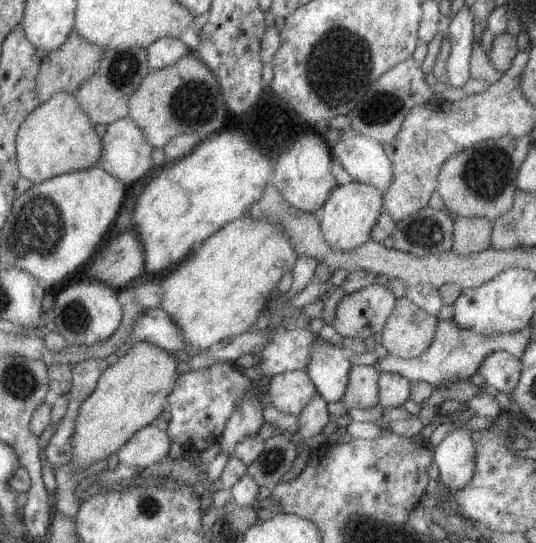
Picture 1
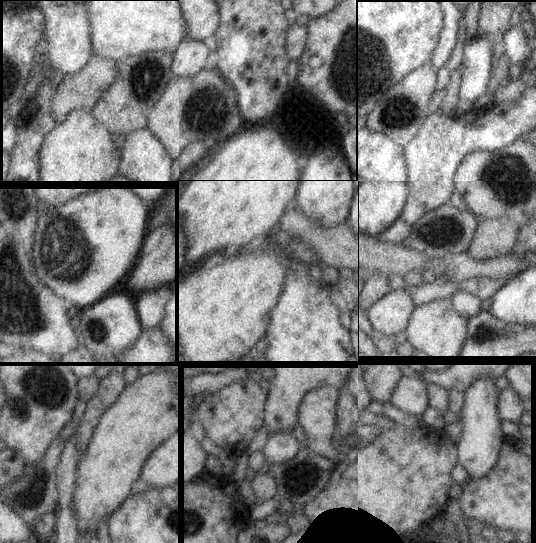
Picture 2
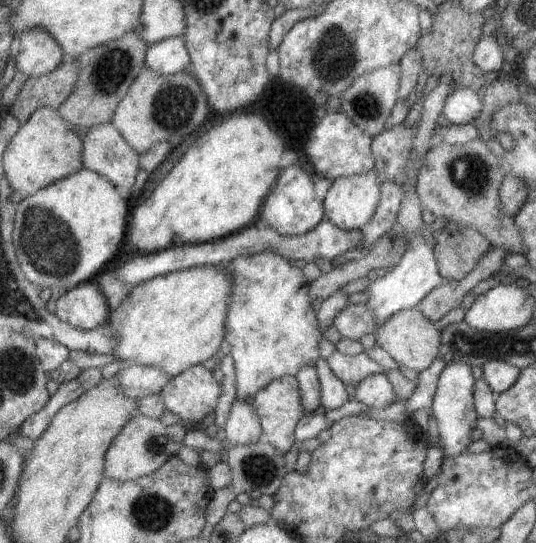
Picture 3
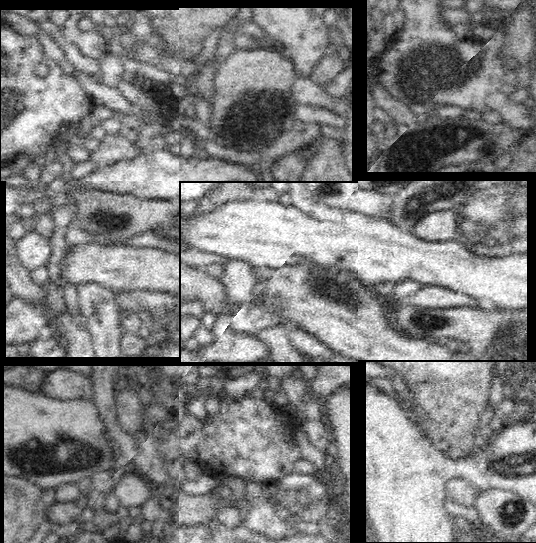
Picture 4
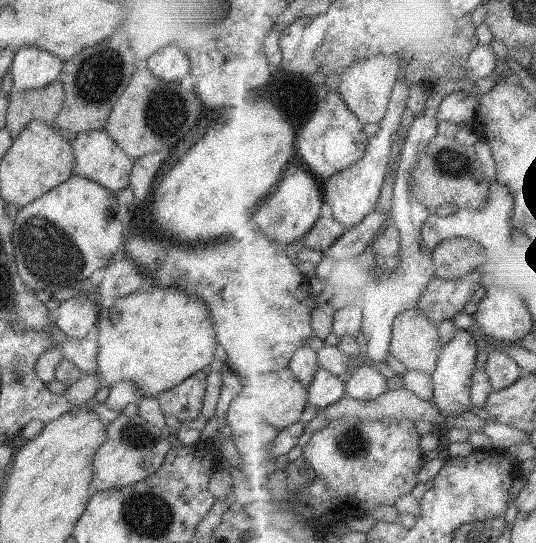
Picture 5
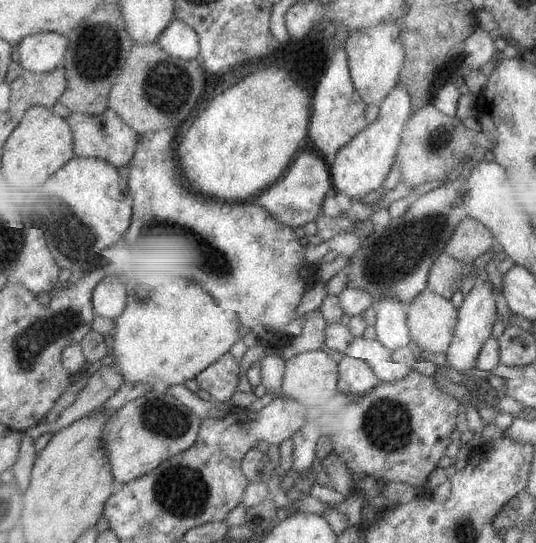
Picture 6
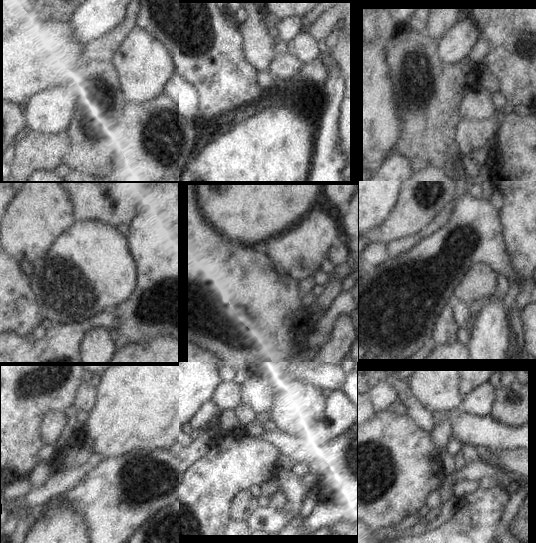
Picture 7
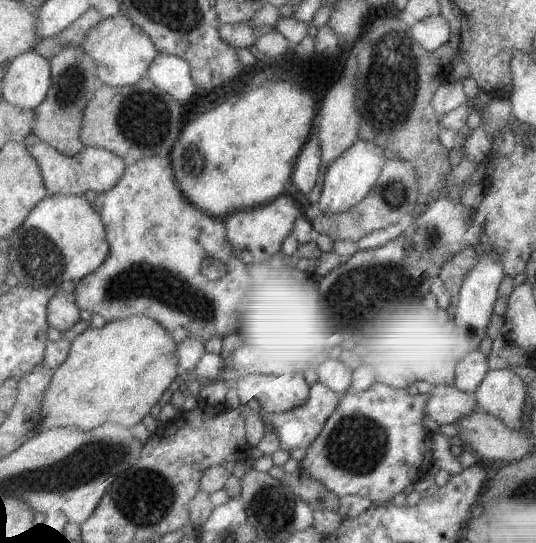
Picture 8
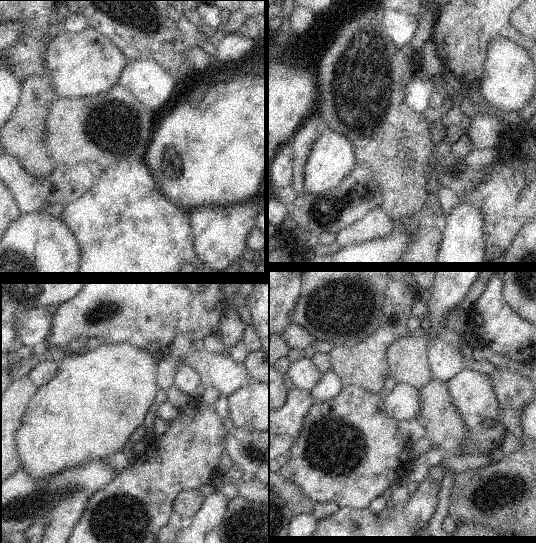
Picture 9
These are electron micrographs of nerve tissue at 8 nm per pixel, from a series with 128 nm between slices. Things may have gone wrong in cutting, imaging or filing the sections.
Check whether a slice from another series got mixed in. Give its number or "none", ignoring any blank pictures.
4

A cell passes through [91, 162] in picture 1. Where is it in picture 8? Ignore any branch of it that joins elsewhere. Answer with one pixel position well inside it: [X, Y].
[12, 184]

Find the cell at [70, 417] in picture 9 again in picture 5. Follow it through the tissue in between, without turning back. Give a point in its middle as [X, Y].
[157, 337]

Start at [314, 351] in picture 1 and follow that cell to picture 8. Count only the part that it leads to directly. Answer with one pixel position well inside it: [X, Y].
[296, 428]

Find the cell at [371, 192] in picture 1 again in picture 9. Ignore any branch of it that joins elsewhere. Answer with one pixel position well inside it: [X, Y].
[333, 156]

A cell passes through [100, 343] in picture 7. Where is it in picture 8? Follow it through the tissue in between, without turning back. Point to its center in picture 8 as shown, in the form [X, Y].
[61, 311]

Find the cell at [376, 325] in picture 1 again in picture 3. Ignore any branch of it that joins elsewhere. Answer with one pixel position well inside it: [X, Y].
[354, 322]

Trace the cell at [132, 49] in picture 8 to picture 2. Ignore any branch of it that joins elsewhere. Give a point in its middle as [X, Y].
[202, 17]

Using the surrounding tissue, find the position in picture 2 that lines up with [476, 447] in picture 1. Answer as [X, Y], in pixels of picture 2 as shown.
[501, 451]

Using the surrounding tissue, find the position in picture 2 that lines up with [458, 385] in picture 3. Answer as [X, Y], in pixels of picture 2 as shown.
[482, 389]

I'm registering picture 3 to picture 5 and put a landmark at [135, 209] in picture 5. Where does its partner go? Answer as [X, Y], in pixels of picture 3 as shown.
[135, 205]

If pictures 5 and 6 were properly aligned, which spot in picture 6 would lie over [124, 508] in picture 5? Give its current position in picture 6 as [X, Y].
[161, 487]

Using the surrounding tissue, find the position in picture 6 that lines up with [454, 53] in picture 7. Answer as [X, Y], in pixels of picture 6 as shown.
[447, 0]

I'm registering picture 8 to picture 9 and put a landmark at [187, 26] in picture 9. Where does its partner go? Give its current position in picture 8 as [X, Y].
[217, 22]

